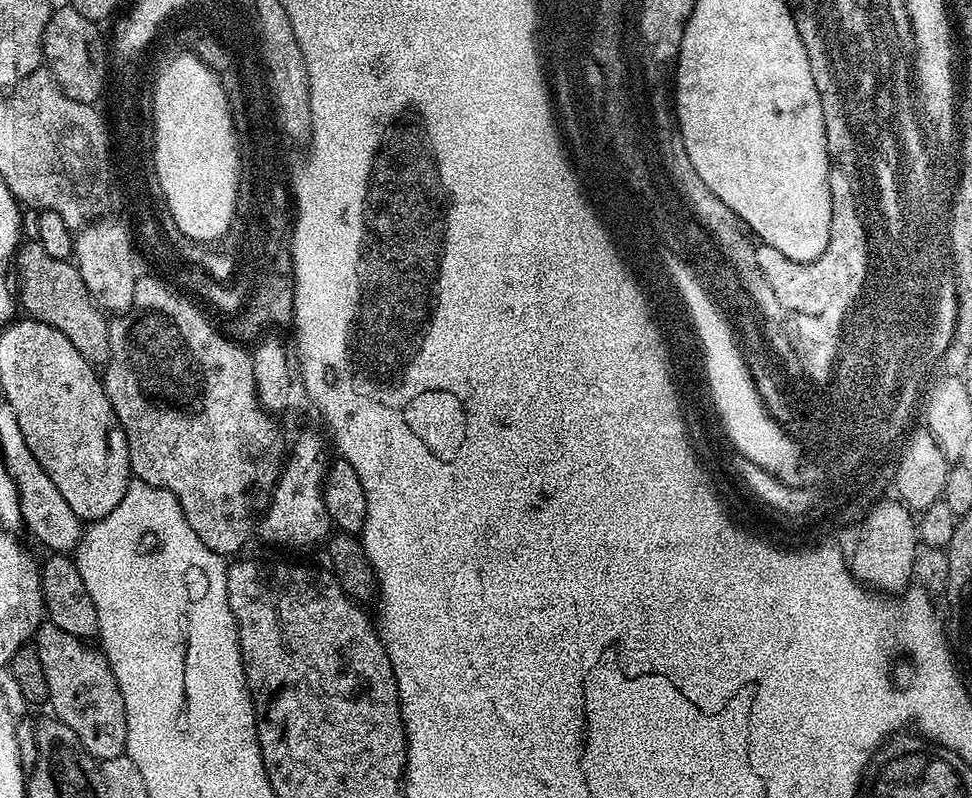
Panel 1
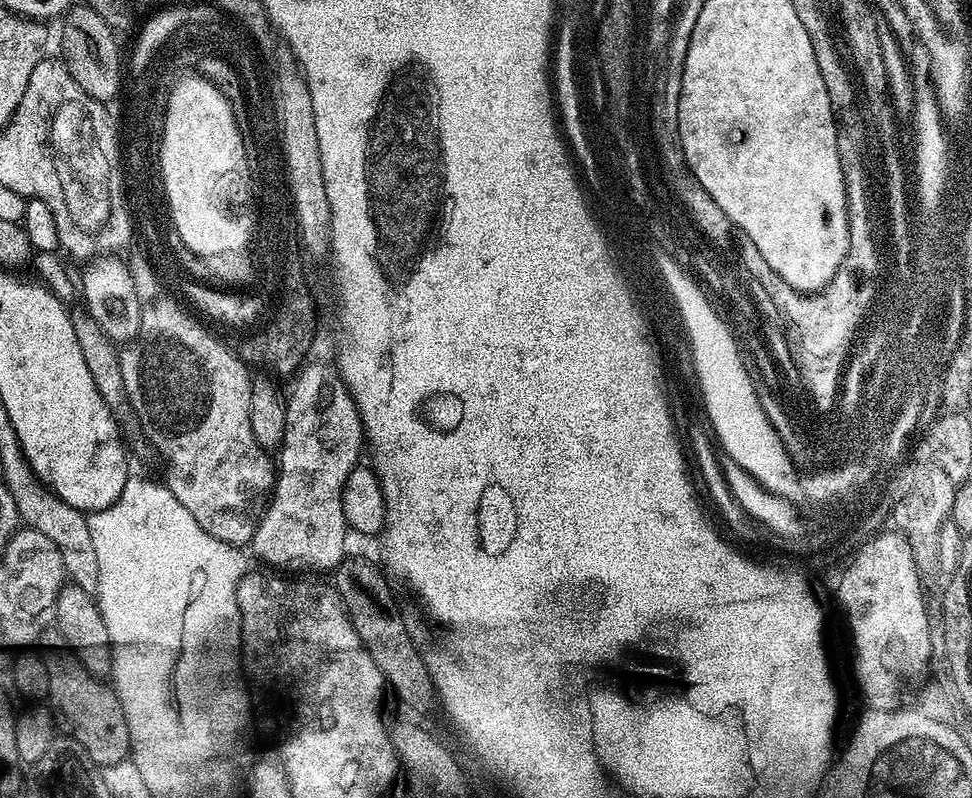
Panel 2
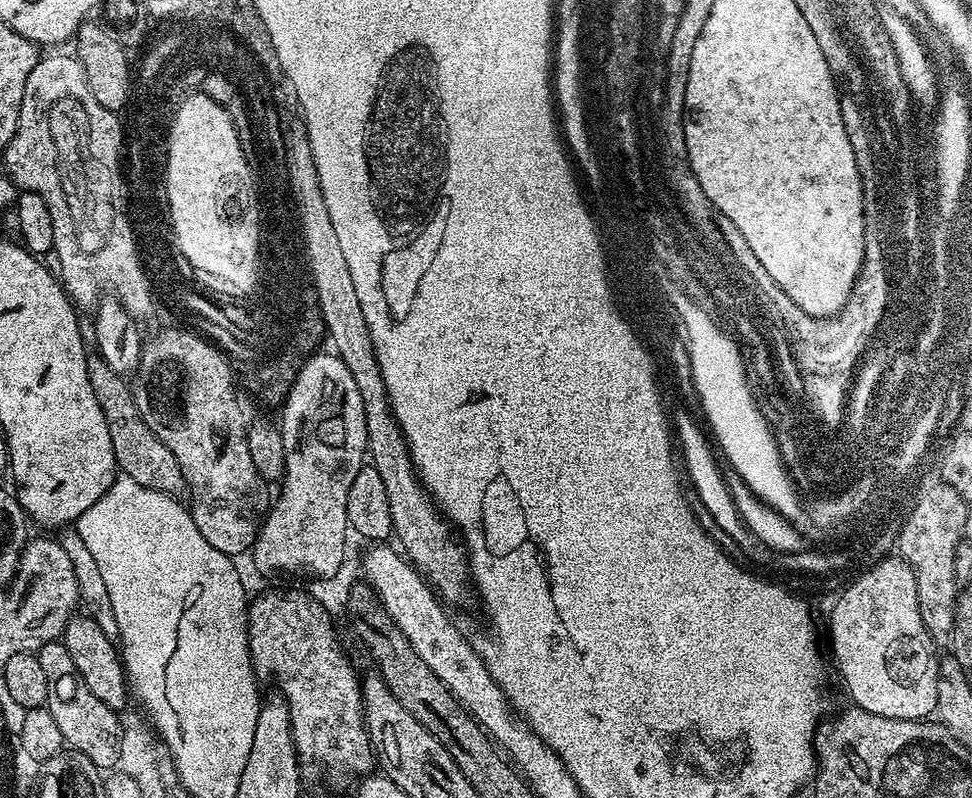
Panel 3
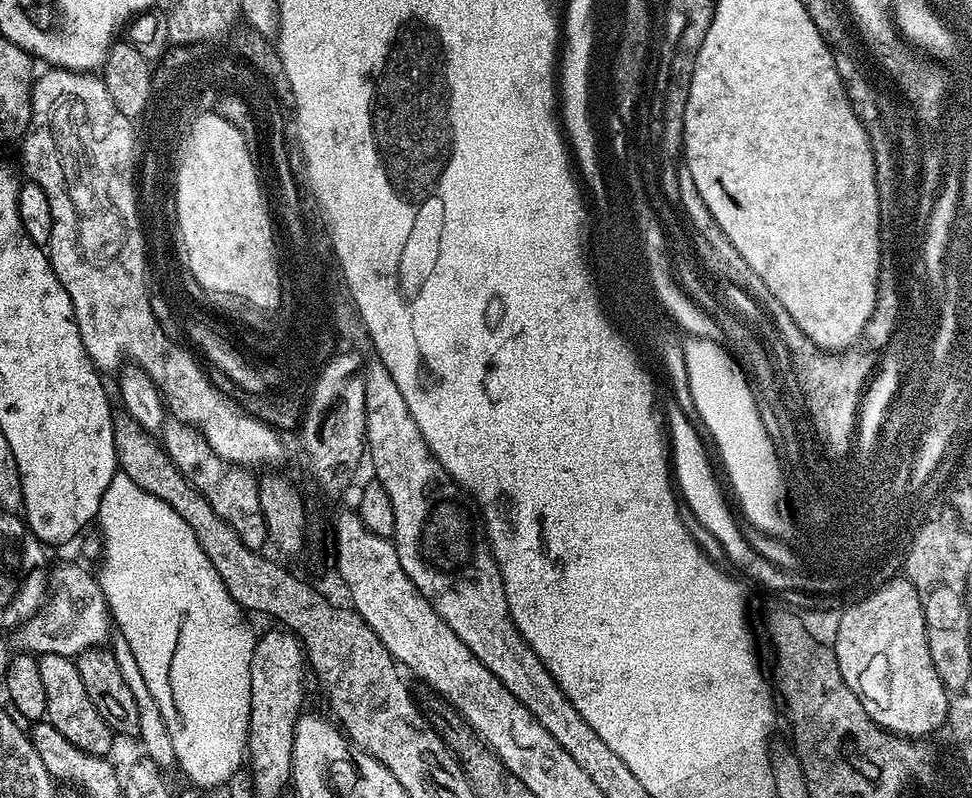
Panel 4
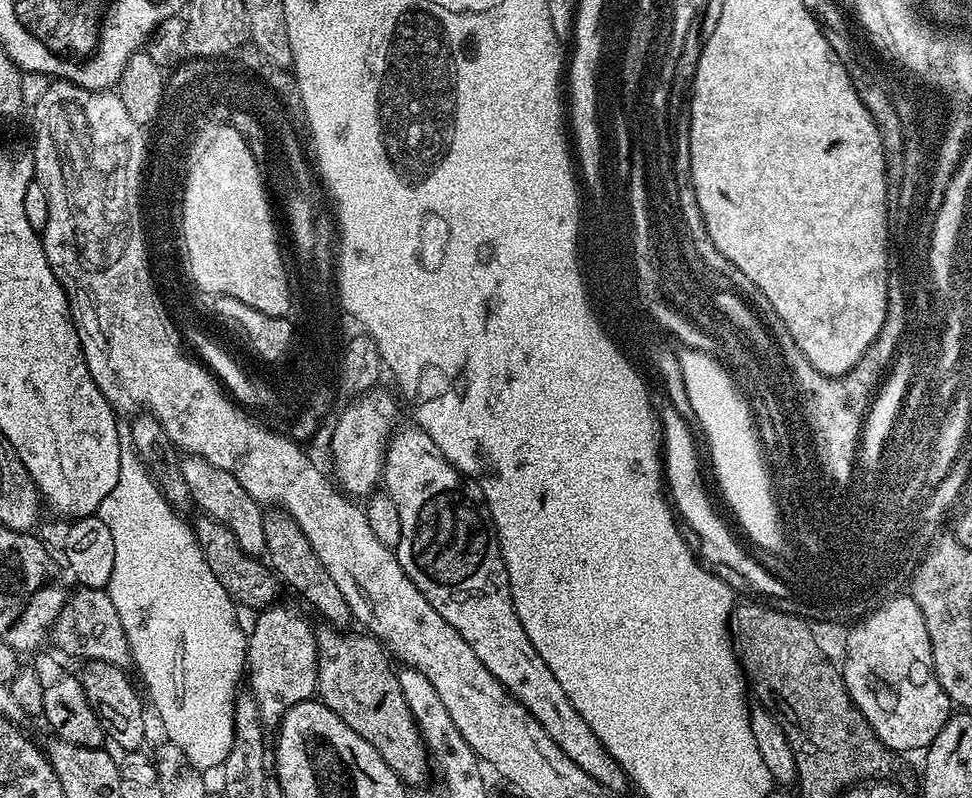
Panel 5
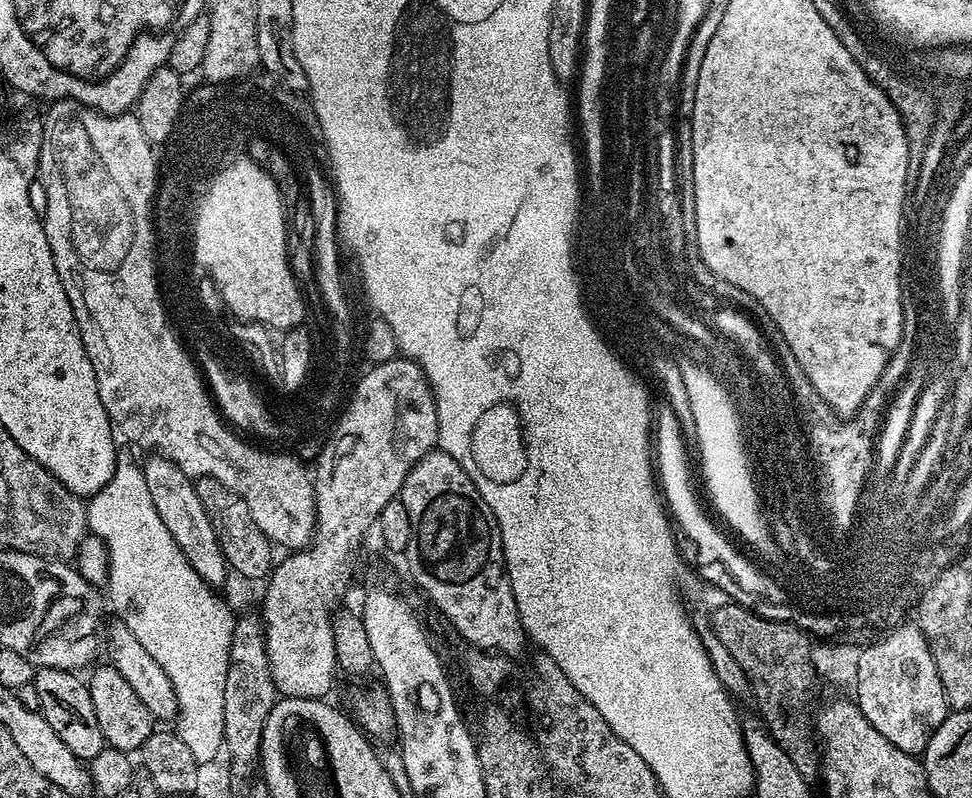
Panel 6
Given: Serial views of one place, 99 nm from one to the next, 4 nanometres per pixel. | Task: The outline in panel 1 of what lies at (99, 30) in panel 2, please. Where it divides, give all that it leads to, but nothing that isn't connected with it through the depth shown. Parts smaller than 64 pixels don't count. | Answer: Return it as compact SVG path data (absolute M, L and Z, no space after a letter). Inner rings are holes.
M70 6L58 9L51 13L48 25L45 28L43 45L43 63L56 79L56 85L60 91L65 92L70 98L74 98L83 104L95 105L96 99L106 92L104 75L110 69L106 58L106 40L100 37L97 21L82 18L78 10Z

